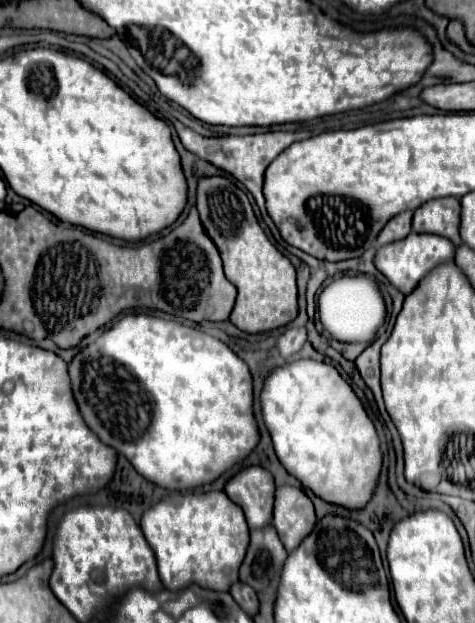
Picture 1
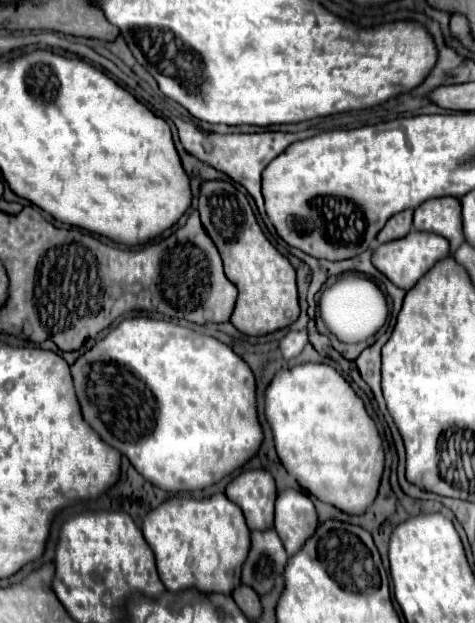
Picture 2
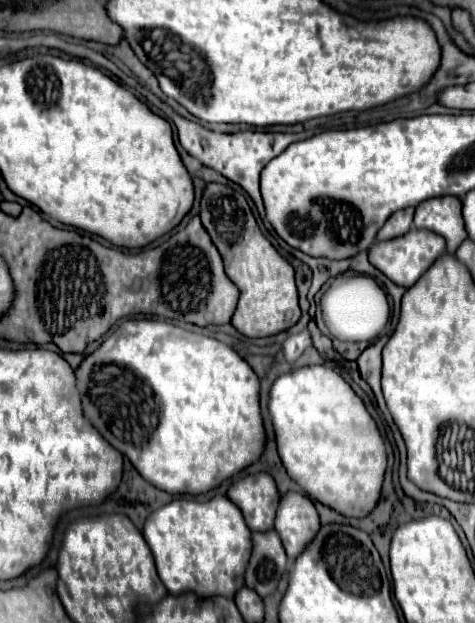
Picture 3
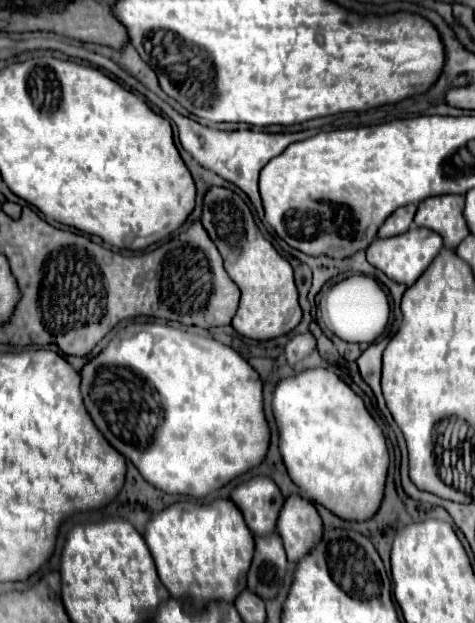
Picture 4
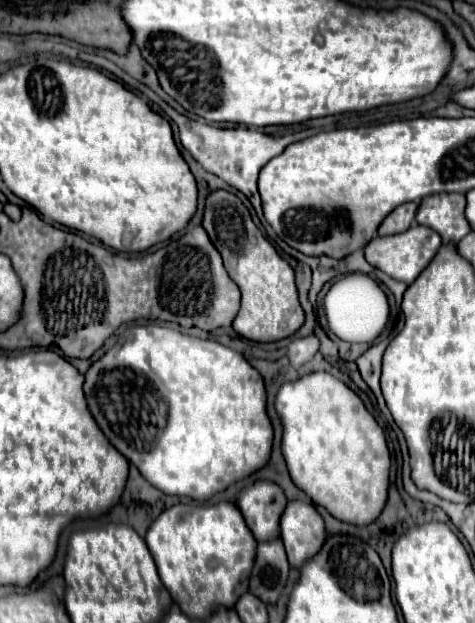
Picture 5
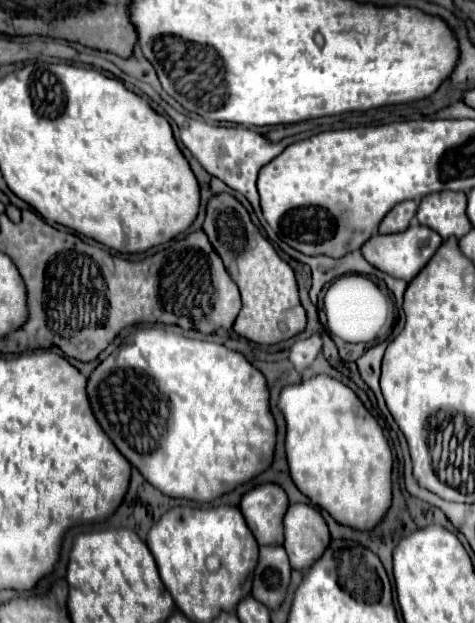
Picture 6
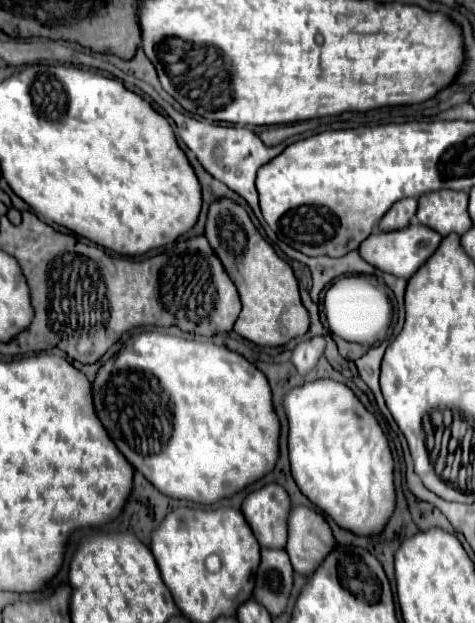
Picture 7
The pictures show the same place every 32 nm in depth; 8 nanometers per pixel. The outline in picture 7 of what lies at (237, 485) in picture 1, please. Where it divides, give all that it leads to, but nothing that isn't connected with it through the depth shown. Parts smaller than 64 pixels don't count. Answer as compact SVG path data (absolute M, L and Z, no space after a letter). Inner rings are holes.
M266 484L244 498L242 514L260 546L284 548L284 516L290 506L286 490L278 484Z

